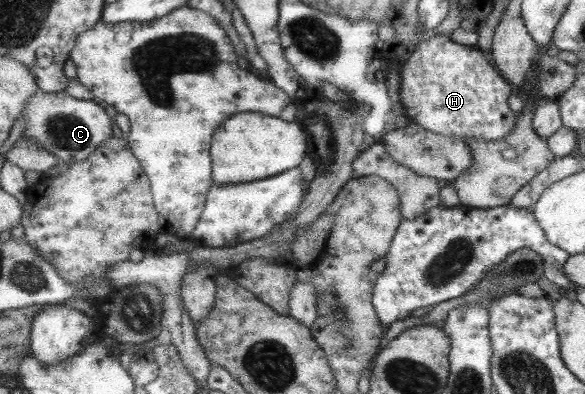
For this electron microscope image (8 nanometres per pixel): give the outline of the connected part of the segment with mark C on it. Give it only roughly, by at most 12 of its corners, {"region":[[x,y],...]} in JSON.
{"region":[[65,91],[28,100],[18,145],[64,164],[87,160],[112,136],[92,100]]}

